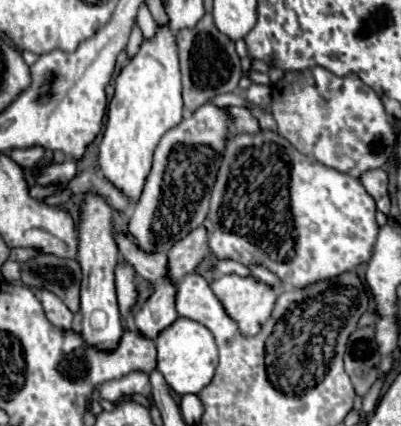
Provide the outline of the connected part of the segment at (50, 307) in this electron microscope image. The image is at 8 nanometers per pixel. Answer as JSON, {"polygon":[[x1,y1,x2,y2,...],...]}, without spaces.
{"polygon":[[42,290,42,292,40,292,40,300,42,300,42,306,44,306,46,318,48,318,56,328,72,330,72,312,66,308,66,304,64,304,58,296,54,296,52,292]]}

